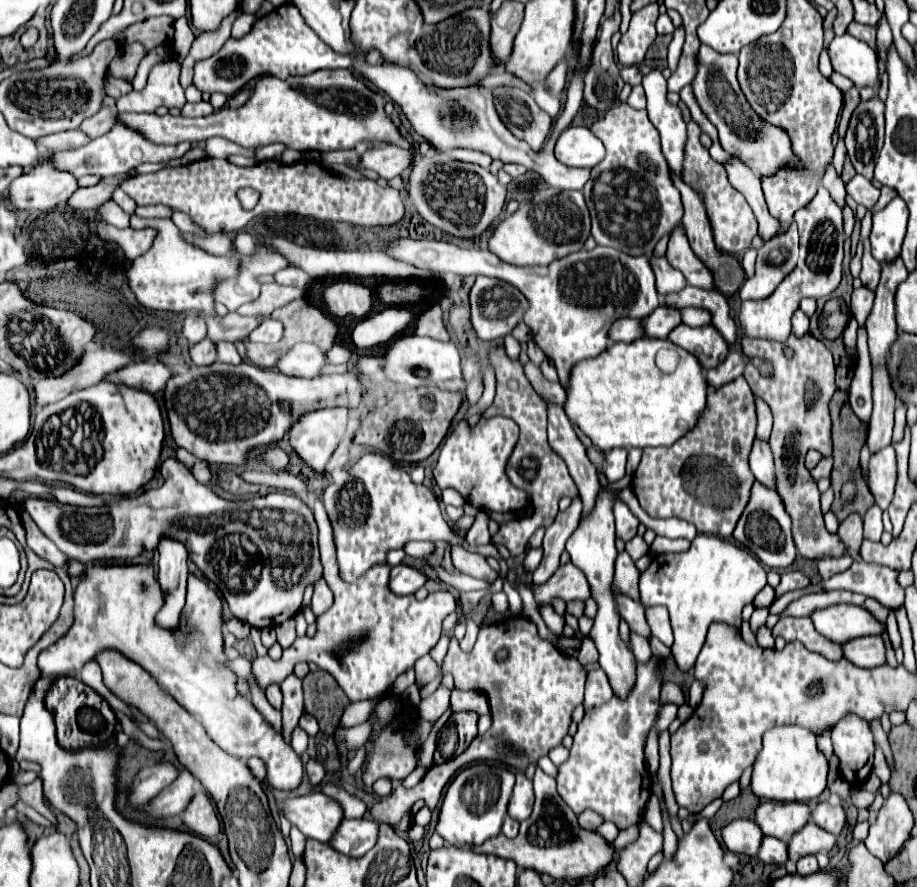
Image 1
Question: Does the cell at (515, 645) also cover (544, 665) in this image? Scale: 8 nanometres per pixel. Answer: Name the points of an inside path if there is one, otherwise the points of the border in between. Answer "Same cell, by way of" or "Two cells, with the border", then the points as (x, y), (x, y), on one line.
Same cell, by way of (523, 648), (529, 661)

